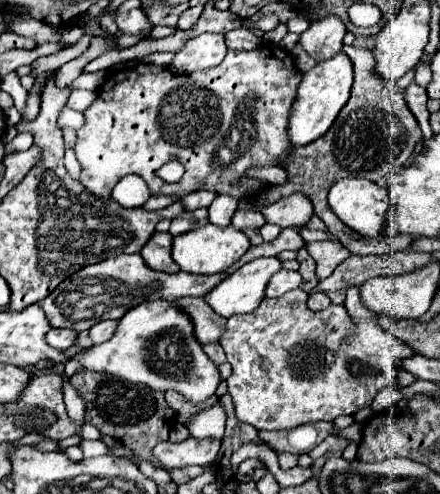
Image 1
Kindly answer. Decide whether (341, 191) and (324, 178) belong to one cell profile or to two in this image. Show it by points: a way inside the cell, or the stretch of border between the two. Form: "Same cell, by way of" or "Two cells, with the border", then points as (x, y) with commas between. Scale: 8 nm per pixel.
Two cells, with the border (375, 239), (360, 234), (346, 226), (332, 212), (327, 201), (327, 195), (332, 184), (335, 184), (342, 178), (357, 176), (377, 183)

